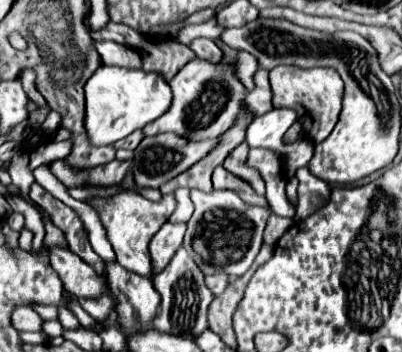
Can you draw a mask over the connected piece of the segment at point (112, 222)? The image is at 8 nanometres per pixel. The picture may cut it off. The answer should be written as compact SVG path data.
M122 192L108 200L94 200L92 206L98 210L98 214L104 222L104 228L106 228L108 240L116 252L118 264L124 266L126 270L132 270L132 272L148 278L148 274L152 270L148 266L148 242L174 212L176 208L174 193L164 194L160 202L150 202L150 200L142 198L140 194Z

